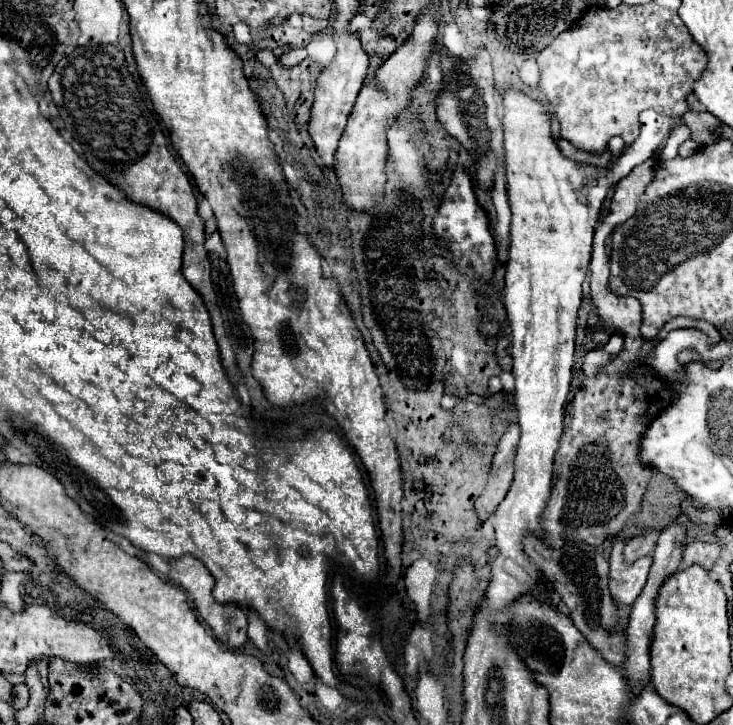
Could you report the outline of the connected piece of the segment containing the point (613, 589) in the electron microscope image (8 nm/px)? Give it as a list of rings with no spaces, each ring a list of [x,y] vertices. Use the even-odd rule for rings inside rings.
[[[619,542],[611,556],[611,570],[609,570],[609,592],[615,604],[631,608],[637,600],[639,592],[645,586],[647,572],[651,568],[651,558],[639,558],[637,562],[629,564],[623,558],[623,544]]]

